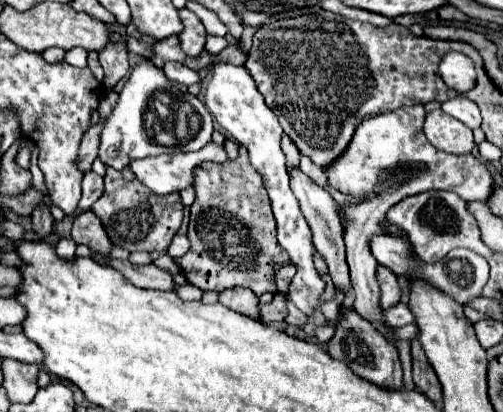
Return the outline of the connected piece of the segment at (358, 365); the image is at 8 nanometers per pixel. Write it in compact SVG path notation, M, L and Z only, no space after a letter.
M355 311L345 313L345 319L337 325L335 337L327 343L327 351L333 359L343 361L353 373L379 387L385 389L403 387L403 369L401 369L397 347L385 335L381 335L369 321L361 319Z

